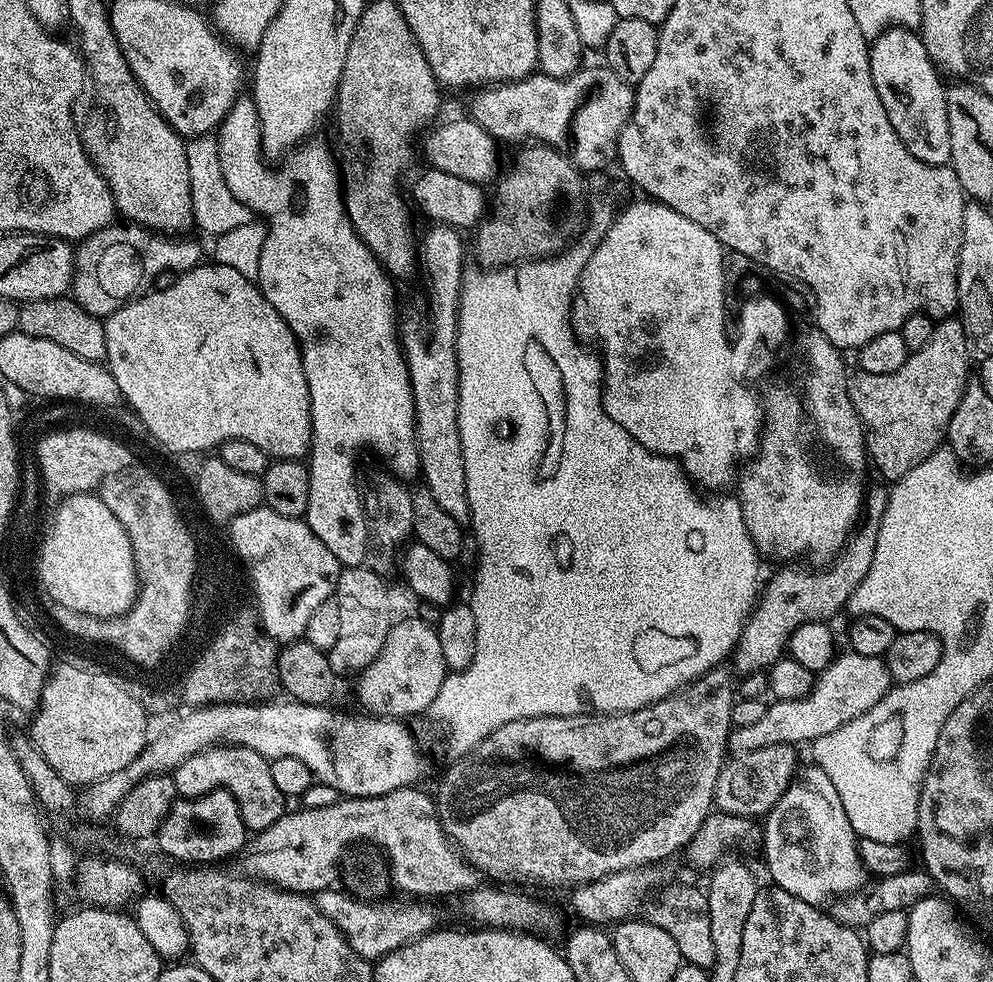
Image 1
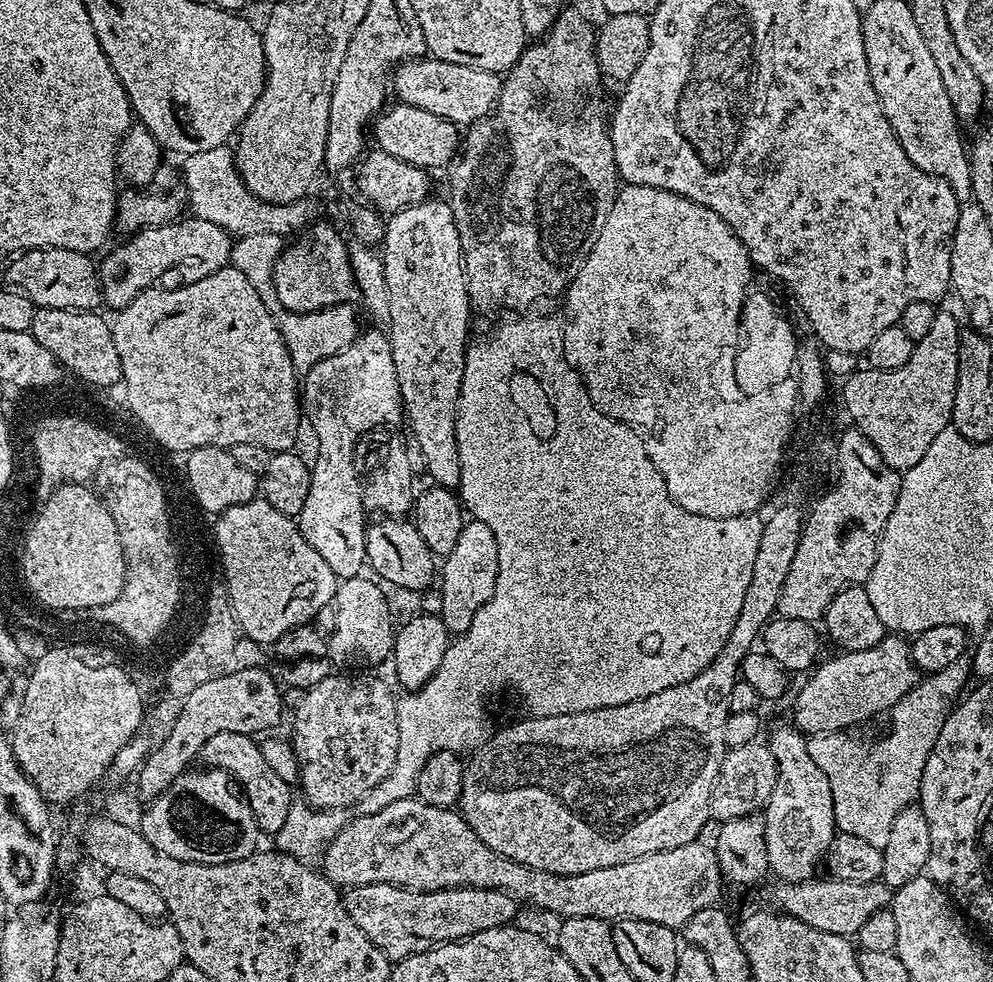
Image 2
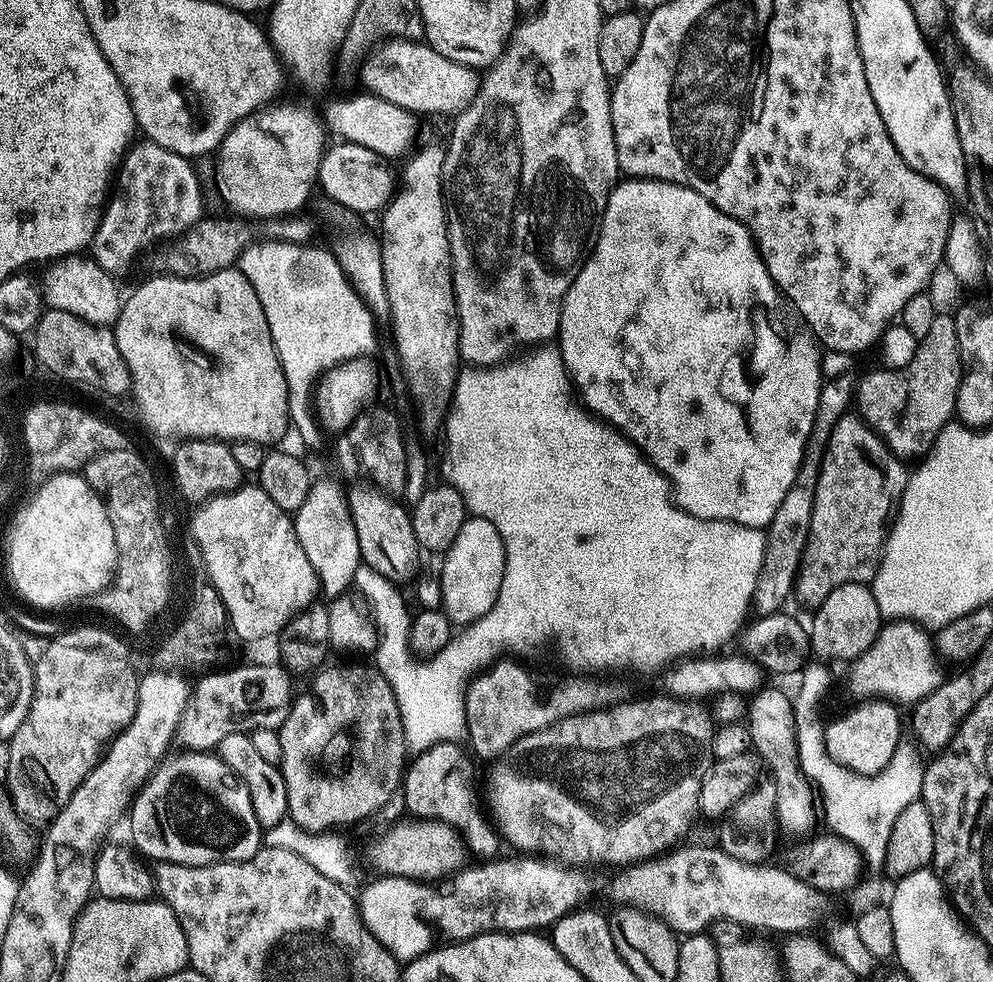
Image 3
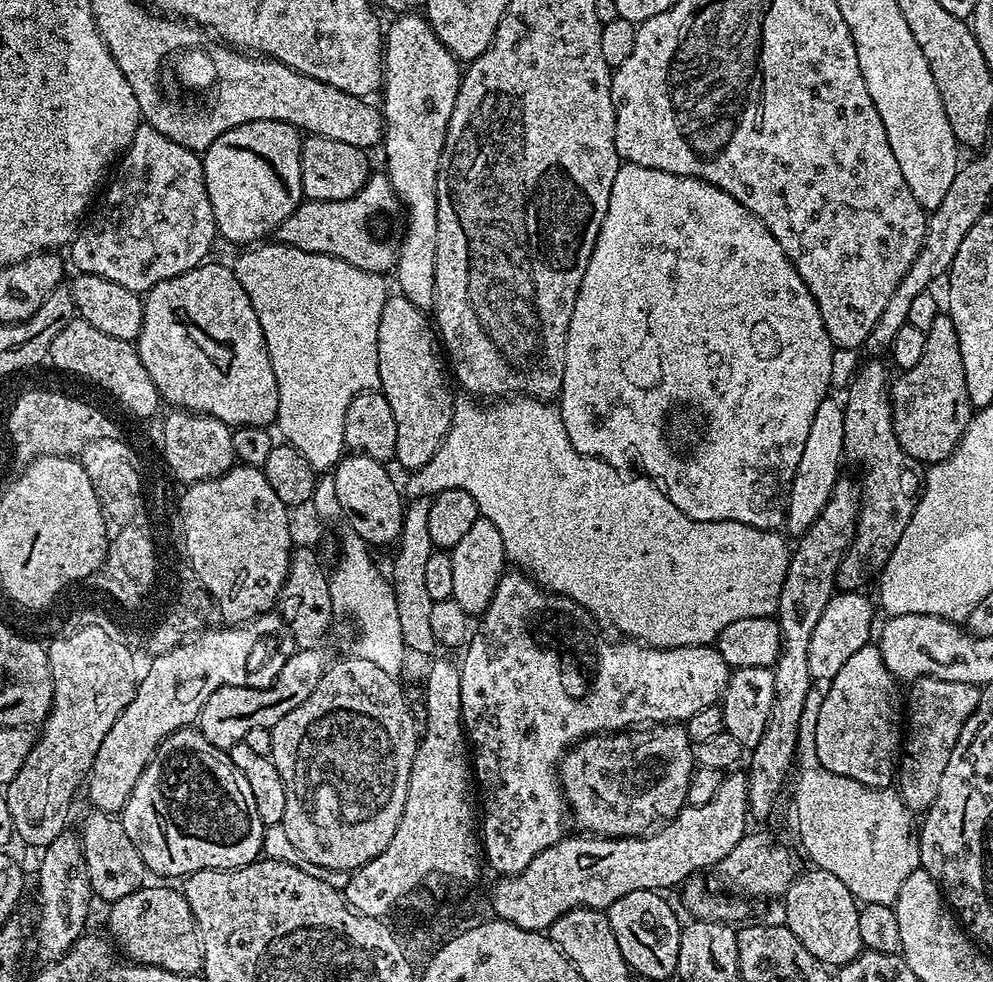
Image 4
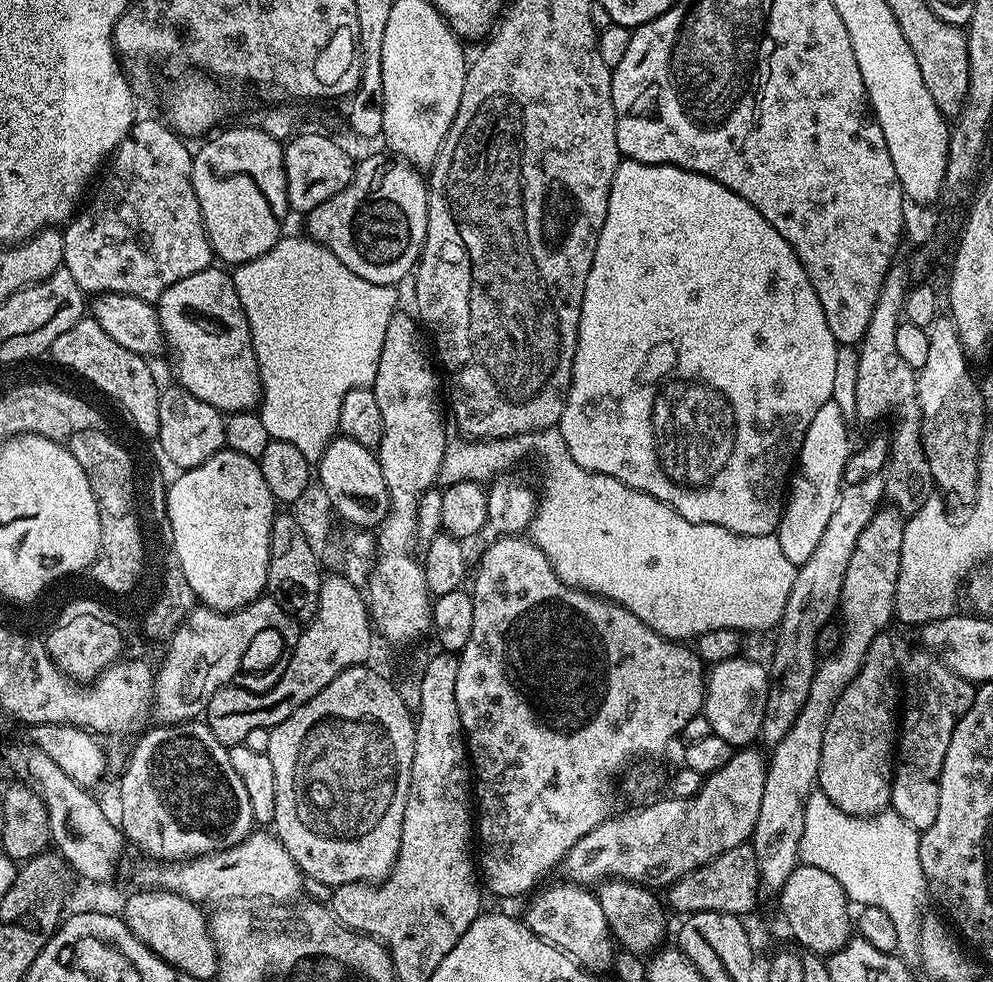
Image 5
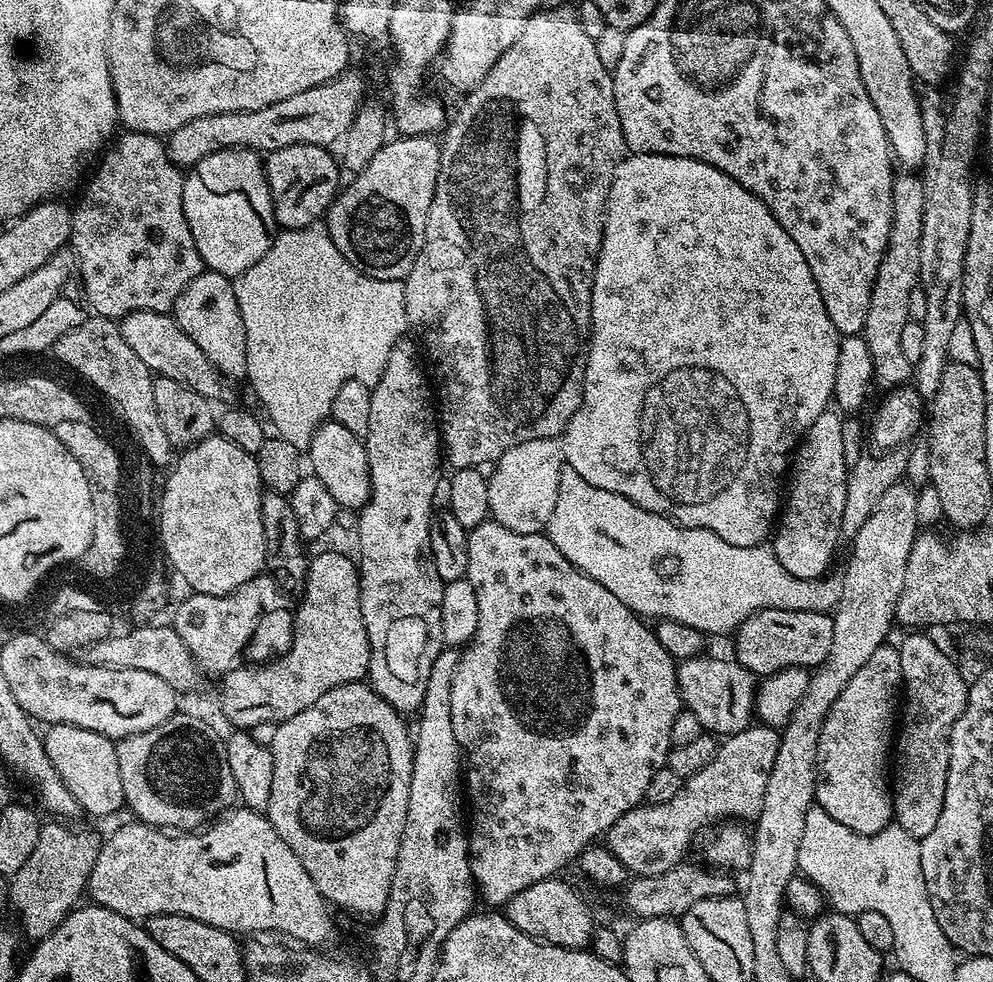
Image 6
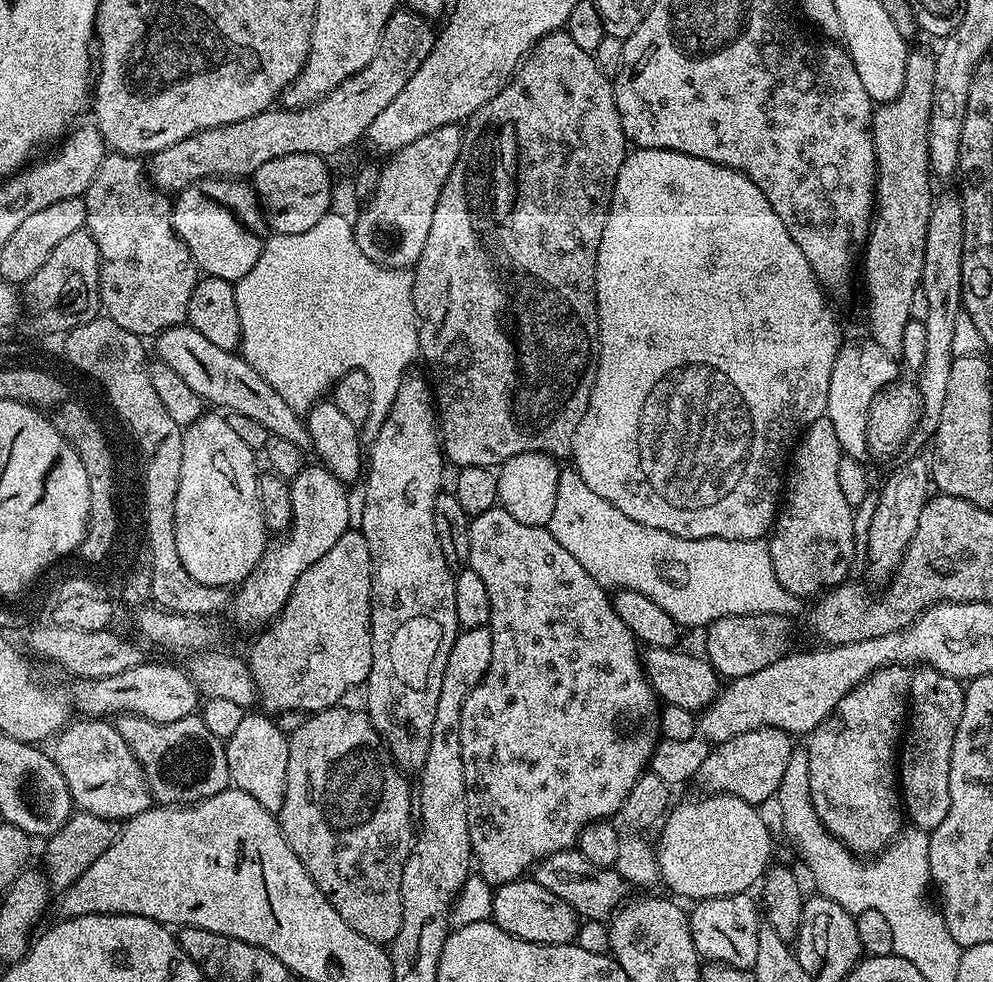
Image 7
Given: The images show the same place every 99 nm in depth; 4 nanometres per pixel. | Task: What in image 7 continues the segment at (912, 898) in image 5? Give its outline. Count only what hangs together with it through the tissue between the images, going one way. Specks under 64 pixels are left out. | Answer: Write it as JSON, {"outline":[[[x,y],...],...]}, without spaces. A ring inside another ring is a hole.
{"outline":[[[789,779],[778,793],[780,808],[784,811],[784,824],[800,847],[800,856],[816,879],[815,891],[838,902],[847,912],[878,910],[894,934],[895,955],[904,952],[908,944],[955,944],[954,938],[944,929],[941,917],[934,916],[924,905],[924,887],[929,887],[928,838],[929,833],[908,830],[892,841],[883,852],[865,862],[857,858],[835,837],[829,835],[812,805],[807,789],[796,780]]]}

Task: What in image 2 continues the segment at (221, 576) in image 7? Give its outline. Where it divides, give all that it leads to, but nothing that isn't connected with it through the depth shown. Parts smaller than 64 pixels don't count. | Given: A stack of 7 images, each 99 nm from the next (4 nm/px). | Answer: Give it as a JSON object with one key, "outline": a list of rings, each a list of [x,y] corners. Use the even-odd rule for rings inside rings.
{"outline":[[[257,498],[242,506],[230,506],[225,512],[219,513],[216,521],[216,544],[220,547],[218,556],[222,561],[222,576],[225,581],[228,579],[226,595],[240,631],[255,644],[275,645],[282,634],[315,621],[320,609],[333,603],[338,578],[334,570],[326,566],[322,554],[318,554],[318,550],[314,550],[314,546],[306,542],[306,538],[300,533],[299,523],[293,517],[274,510],[263,498]]]}

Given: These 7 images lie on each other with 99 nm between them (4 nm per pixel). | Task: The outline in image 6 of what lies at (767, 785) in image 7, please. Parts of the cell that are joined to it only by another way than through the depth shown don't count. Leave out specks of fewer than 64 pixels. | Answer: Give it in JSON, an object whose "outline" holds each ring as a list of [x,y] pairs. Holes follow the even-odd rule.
{"outline":[[[759,722],[753,723],[738,734],[723,737],[719,741],[714,758],[706,762],[706,766],[702,766],[698,774],[687,777],[681,783],[678,794],[670,798],[670,802],[645,802],[639,808],[632,808],[626,814],[622,814],[622,818],[618,818],[614,826],[610,826],[606,834],[606,846],[632,876],[653,876],[678,866],[687,857],[684,855],[687,854],[688,847],[695,842],[699,832],[707,833],[721,822],[755,821],[762,810],[762,798],[766,798],[766,782],[770,782],[770,770],[774,766],[774,758],[778,758],[779,745],[780,732]]]}

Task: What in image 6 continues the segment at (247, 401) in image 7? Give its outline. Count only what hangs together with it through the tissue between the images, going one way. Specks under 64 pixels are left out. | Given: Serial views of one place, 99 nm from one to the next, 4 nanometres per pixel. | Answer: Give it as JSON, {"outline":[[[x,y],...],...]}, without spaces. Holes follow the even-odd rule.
{"outline":[[[138,310],[119,321],[122,330],[122,338],[130,342],[134,354],[146,362],[146,366],[156,376],[174,378],[174,382],[182,382],[182,386],[190,386],[198,394],[206,399],[219,402],[228,392],[229,381],[220,375],[220,371],[202,354],[198,342],[178,326],[175,315],[166,312],[151,312],[150,310]]]}

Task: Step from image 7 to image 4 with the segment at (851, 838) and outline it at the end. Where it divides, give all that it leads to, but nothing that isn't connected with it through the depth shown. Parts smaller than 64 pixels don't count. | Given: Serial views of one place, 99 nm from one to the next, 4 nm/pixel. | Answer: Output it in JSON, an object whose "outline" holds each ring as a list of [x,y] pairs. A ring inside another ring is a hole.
{"outline":[[[869,642],[862,646],[834,674],[826,698],[816,719],[814,744],[818,762],[826,770],[864,784],[868,788],[886,788],[893,783],[898,772],[898,757],[902,752],[902,692],[895,676],[890,674],[880,653],[880,645]]]}

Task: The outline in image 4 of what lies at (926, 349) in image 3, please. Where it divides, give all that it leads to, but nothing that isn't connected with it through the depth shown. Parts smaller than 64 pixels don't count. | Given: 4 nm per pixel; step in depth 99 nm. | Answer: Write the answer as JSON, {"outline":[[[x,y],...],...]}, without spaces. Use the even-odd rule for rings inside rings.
{"outline":[[[947,314],[934,318],[934,326],[926,332],[926,350],[922,350],[922,359],[915,366],[903,369],[900,377],[890,384],[892,402],[892,429],[902,446],[902,450],[910,458],[921,465],[931,466],[946,459],[962,438],[972,420],[974,409],[966,394],[966,370],[962,370],[962,353],[958,351],[958,333],[954,331],[954,322]]]}

